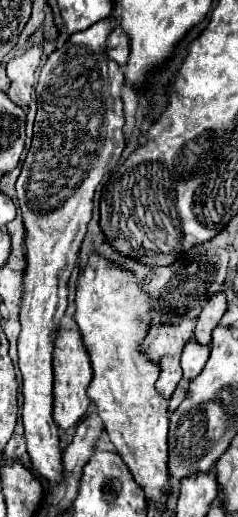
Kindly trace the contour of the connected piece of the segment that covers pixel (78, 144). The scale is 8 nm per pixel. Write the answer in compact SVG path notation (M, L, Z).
M104 19L92 25L86 31L70 35L62 49L54 51L46 65L40 71L38 85L36 85L36 99L38 111L34 121L34 139L32 147L22 163L22 173L16 181L16 195L20 201L20 211L26 229L24 241L24 255L26 255L26 269L24 269L24 301L20 307L20 337L18 337L18 365L22 371L22 421L24 421L24 437L28 445L28 455L32 459L34 469L46 477L48 481L62 479L62 449L60 449L60 431L52 419L52 351L54 351L54 337L60 325L60 319L68 307L68 279L78 263L78 249L86 235L86 225L92 217L92 199L98 183L102 177L114 169L118 163L124 139L122 139L122 125L124 125L124 103L120 91L124 87L124 73L114 63L108 61L106 55L106 39L110 35L110 19Z

